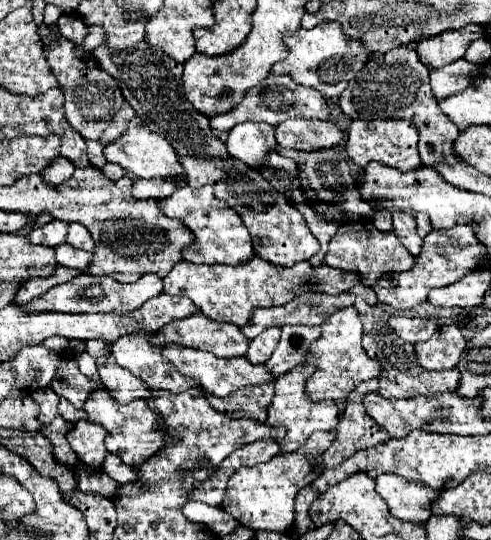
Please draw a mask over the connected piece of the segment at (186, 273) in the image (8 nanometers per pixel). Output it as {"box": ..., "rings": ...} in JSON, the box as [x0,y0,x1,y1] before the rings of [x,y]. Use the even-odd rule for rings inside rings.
{"box":[164,255,358,325],"rings":[[[254,255],[248,263],[240,265],[198,265],[190,261],[180,261],[172,267],[172,271],[164,277],[164,293],[166,295],[182,295],[192,299],[202,313],[220,323],[244,325],[254,307],[276,307],[284,305],[296,295],[306,291],[320,291],[328,295],[336,295],[352,289],[358,281],[358,275],[348,271],[338,271],[326,263],[314,267],[308,263],[294,263],[294,267],[278,267],[274,263],[266,263],[262,257]]]}

